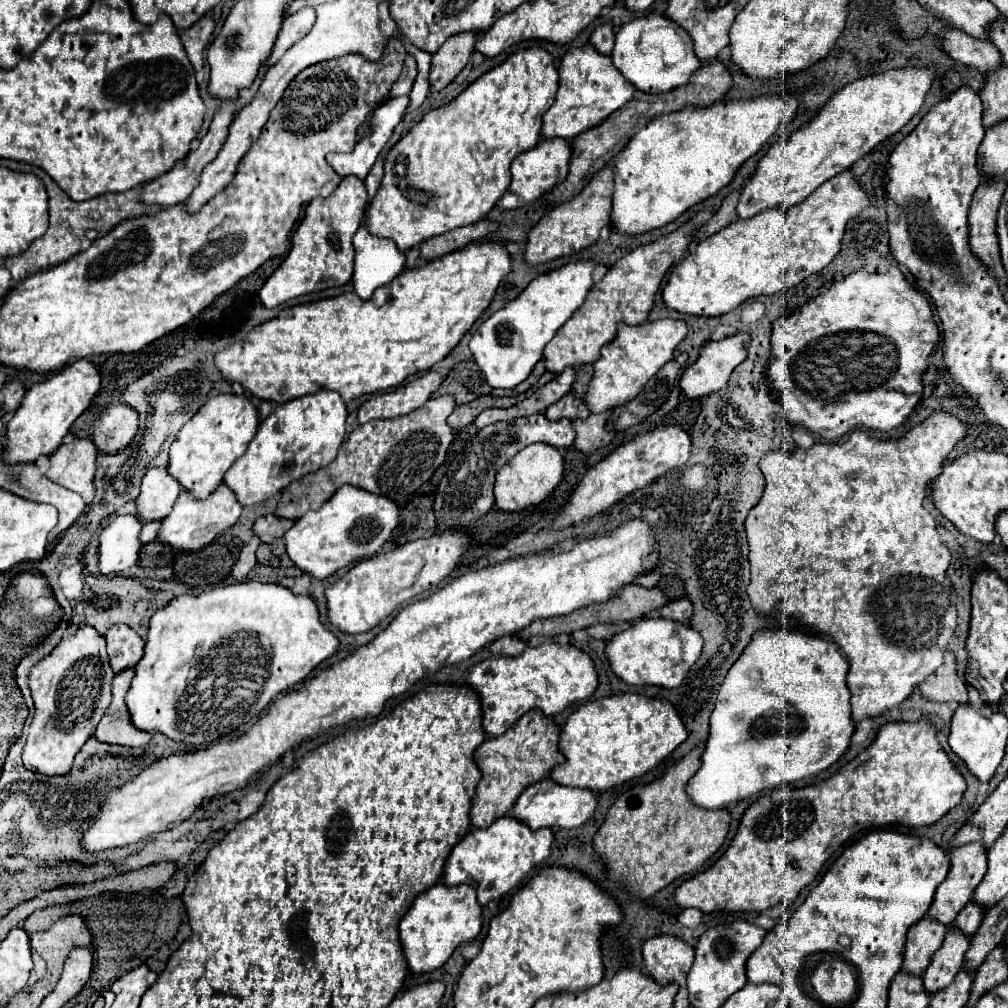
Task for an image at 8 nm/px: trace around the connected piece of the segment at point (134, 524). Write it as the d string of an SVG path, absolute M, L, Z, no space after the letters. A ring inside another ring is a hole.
M115 516L99 536L99 572L115 576L137 564L139 560L141 522L135 516Z

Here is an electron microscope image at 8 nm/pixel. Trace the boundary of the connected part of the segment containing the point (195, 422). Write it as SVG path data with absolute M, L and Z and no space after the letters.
M219 394L207 400L199 412L181 428L169 450L169 474L195 500L205 500L223 482L223 474L247 450L259 426L257 410L247 396Z

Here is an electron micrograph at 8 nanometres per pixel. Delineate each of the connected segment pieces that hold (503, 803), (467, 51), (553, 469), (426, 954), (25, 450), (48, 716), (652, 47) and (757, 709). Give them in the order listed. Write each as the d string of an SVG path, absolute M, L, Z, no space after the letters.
M537 708L523 714L505 734L487 738L475 750L473 758L481 770L481 782L471 808L471 824L475 828L485 828L493 820L511 814L515 800L527 786L547 778L557 764L565 762L565 756L559 750L559 728L555 726L553 718L545 716Z
M457 34L447 38L447 42L433 54L429 70L429 92L435 94L443 90L453 78L465 68L469 56L473 54L475 34Z
M541 444L527 446L525 450L521 450L521 454L513 456L513 462L505 464L497 472L495 490L493 490L495 508L503 512L517 512L527 506L539 504L555 490L561 478L563 478L563 458L557 450L553 450L553 446L541 446Z
M437 884L425 894L419 894L407 914L399 924L399 940L403 946L403 954L407 958L409 970L415 974L425 974L441 968L449 956L461 944L467 944L477 938L481 932L481 906L477 902L477 892L473 886L445 886Z
M77 360L59 370L55 376L51 374L47 380L31 386L23 396L21 406L7 422L7 434L5 434L7 444L3 450L3 462L11 466L19 462L29 464L35 462L39 456L53 454L53 450L61 444L61 440L69 432L71 424L89 406L99 386L101 386L101 376L97 368L87 360Z
M87 624L77 628L69 640L61 640L53 652L31 670L27 684L31 688L35 716L23 750L23 764L27 770L45 776L69 774L75 754L89 740L109 706L113 676L105 640Z
M647 14L635 18L619 28L615 34L615 46L611 52L613 66L625 76L629 84L639 92L663 94L689 82L691 74L701 66L701 60L693 52L693 42L681 26L659 14Z
M757 630L743 654L729 668L719 688L715 710L711 714L711 730L703 764L687 786L689 798L709 810L727 808L729 804L751 794L775 790L781 784L815 776L835 764L847 752L855 732L849 702L851 692L847 688L845 676L847 660L835 642L815 636L815 632L809 630Z

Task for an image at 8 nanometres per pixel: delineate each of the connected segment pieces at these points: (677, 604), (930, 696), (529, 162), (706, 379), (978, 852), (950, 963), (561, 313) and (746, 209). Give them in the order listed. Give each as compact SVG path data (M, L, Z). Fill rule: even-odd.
M679 598L679 600L667 602L667 606L663 606L659 612L661 612L661 616L671 618L671 620L675 620L675 622L689 624L689 618L691 618L691 614L693 614L693 604L691 604L687 598Z
M945 652L943 664L919 684L923 696L931 702L949 702L949 704L967 704L967 688L963 678L955 670L957 662L951 652Z
M543 140L537 144L537 148L527 150L525 154L519 154L515 158L515 162L511 164L511 186L509 190L501 196L501 200L497 202L499 210L515 210L521 208L537 198L541 198L543 194L547 194L553 186L557 186L559 182L565 180L567 170L569 170L569 158L571 158L571 148L565 140Z
M735 334L735 336L723 338L719 342L707 342L701 348L699 358L683 372L683 376L679 380L683 396L689 398L689 400L697 400L697 398L709 396L713 392L719 392L721 388L725 388L735 366L739 366L747 358L747 350L745 350L747 342L749 342L749 334Z
M969 842L965 846L957 846L949 852L949 858L951 858L951 868L949 868L949 874L947 878L939 884L937 892L935 892L935 898L933 898L933 904L929 908L929 918L949 926L955 916L959 914L959 910L971 900L975 888L979 886L979 882L983 880L985 872L987 872L987 852L985 852L985 842Z
M949 926L941 948L933 954L933 960L923 974L923 982L929 994L953 982L955 974L963 968L967 950L969 950L969 936L965 936L965 932L961 932L957 926Z
M569 262L563 268L551 270L547 274L541 274L539 278L535 278L515 300L511 300L507 306L503 306L501 310L497 310L493 316L489 316L479 330L473 334L469 348L471 354L477 362L477 366L481 368L485 380L489 382L491 388L515 388L517 384L521 384L533 370L533 366L541 360L543 356L543 348L545 344L557 334L557 330L569 320L569 316L585 302L585 296L589 292L589 288L593 288L593 262Z
M901 68L901 70L891 70L887 74L855 80L855 82L847 84L845 88L841 88L839 92L835 92L811 122L807 122L803 128L795 130L787 140L781 140L775 146L771 146L769 152L759 160L757 170L751 176L749 184L741 190L739 204L737 204L737 216L745 220L745 218L753 218L755 214L759 214L767 208L783 208L785 210L789 206L795 206L797 202L803 202L823 182L849 170L859 158L869 154L885 138L899 132L919 112L929 88L931 88L931 82L933 82L933 68Z

